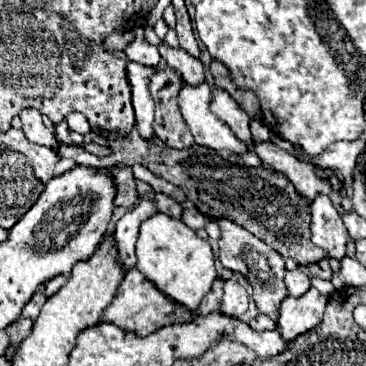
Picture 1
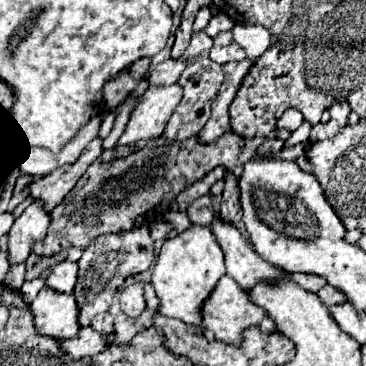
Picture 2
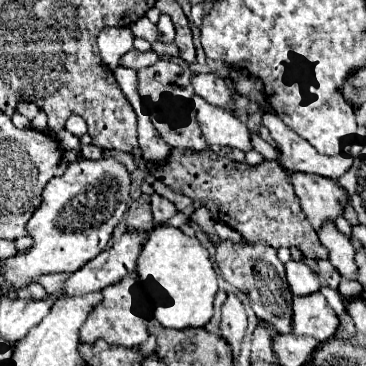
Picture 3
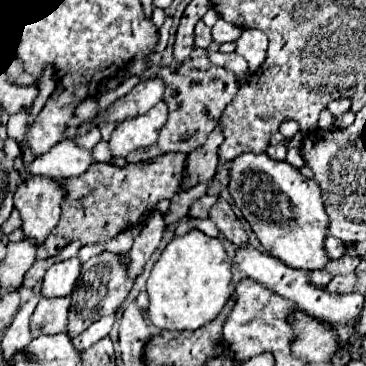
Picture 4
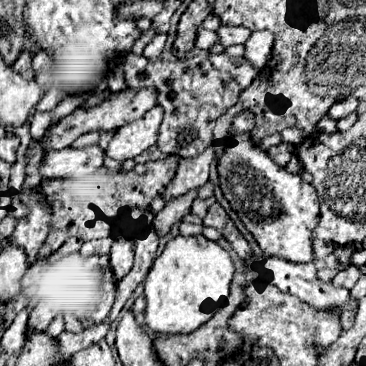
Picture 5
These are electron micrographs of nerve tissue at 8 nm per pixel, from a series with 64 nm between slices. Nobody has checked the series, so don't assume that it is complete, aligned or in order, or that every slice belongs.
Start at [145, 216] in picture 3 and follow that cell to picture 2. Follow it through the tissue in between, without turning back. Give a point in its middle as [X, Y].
[230, 204]

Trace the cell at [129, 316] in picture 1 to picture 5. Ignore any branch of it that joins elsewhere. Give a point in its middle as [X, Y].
[299, 333]

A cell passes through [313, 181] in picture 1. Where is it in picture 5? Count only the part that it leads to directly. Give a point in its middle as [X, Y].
[31, 232]

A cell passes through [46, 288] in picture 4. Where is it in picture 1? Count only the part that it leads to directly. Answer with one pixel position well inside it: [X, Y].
[296, 283]

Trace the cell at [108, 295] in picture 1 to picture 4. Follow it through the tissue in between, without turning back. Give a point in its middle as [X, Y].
[313, 341]

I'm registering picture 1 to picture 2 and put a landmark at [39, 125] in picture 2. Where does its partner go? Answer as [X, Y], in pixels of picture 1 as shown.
[333, 124]

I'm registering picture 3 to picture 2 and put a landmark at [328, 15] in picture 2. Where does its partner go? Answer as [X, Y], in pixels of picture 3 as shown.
[38, 18]

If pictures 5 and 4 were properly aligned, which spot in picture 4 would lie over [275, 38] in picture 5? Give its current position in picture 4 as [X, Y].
[270, 36]

